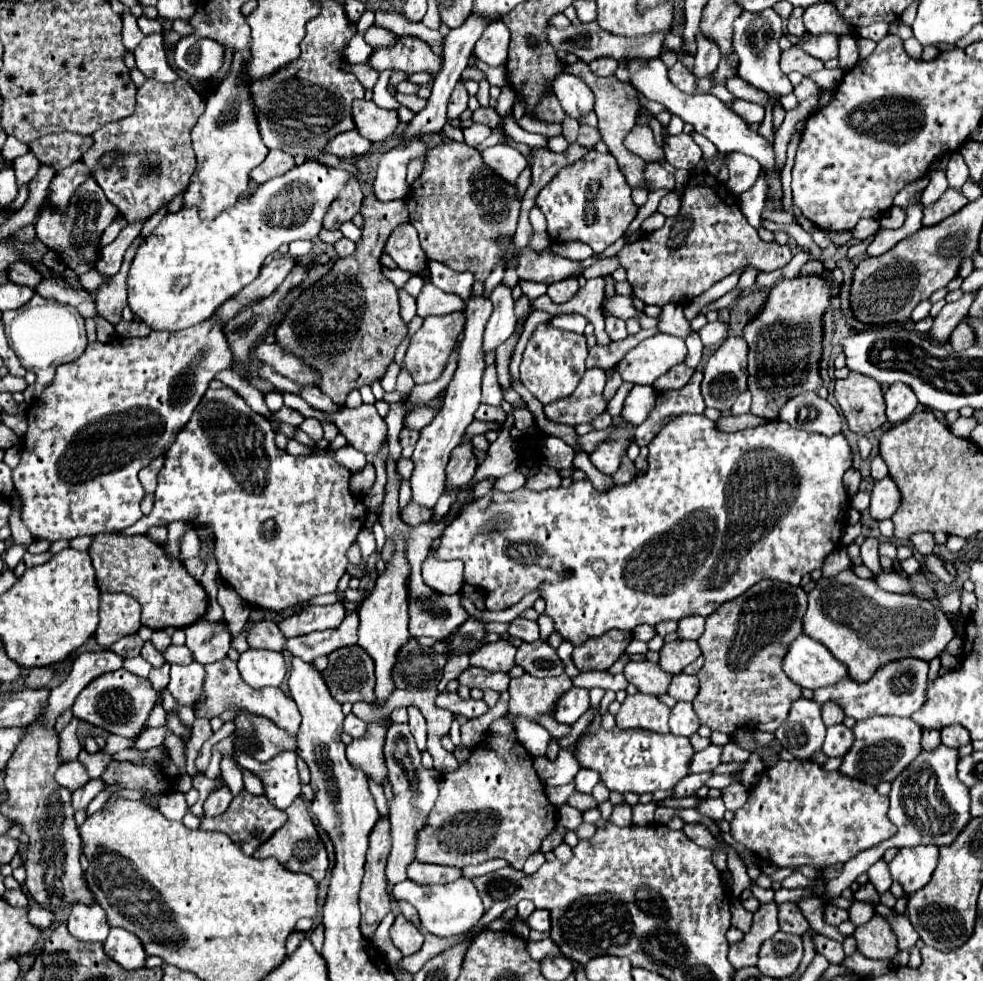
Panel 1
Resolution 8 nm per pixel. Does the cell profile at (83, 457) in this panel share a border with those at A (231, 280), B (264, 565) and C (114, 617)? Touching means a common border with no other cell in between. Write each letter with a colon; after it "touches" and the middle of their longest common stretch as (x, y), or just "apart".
A: touches (215, 310)
B: touches (186, 423)
C: apart

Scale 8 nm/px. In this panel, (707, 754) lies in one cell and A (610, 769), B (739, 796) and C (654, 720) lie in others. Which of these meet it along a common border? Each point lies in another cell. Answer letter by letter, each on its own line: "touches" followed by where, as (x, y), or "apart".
A: touches (689, 762)
B: apart
C: apart

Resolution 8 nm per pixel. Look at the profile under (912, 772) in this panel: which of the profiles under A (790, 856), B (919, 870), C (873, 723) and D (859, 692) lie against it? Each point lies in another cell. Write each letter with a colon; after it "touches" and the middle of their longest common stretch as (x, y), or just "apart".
A: touches (883, 840)
B: touches (921, 844)
C: touches (907, 765)
D: apart

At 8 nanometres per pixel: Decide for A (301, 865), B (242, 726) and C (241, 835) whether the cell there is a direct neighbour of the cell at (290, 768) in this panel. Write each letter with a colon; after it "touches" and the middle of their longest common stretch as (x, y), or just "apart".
A: touches (292, 801)
B: touches (268, 759)
C: touches (272, 803)

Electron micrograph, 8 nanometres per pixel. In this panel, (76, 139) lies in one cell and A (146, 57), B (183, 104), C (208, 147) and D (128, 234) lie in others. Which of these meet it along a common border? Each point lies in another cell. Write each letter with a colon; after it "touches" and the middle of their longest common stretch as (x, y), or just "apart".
A: apart
B: touches (89, 148)
C: apart
D: apart

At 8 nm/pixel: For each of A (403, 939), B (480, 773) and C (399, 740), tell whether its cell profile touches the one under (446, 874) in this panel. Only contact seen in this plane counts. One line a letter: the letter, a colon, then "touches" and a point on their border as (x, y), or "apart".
A: apart
B: touches (439, 864)
C: touches (407, 868)

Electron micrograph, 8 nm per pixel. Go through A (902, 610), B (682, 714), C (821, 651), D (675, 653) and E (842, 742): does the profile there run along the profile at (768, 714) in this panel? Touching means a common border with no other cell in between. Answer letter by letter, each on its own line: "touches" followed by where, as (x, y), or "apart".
A: touches (804, 614)
B: touches (695, 713)
C: touches (784, 659)
D: touches (699, 646)
E: apart

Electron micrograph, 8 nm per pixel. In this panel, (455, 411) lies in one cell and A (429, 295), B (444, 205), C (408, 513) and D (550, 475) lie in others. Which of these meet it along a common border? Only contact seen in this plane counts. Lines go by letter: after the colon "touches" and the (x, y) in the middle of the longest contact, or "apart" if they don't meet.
A: touches (450, 293)
B: touches (452, 269)
C: touches (421, 506)
D: apart

